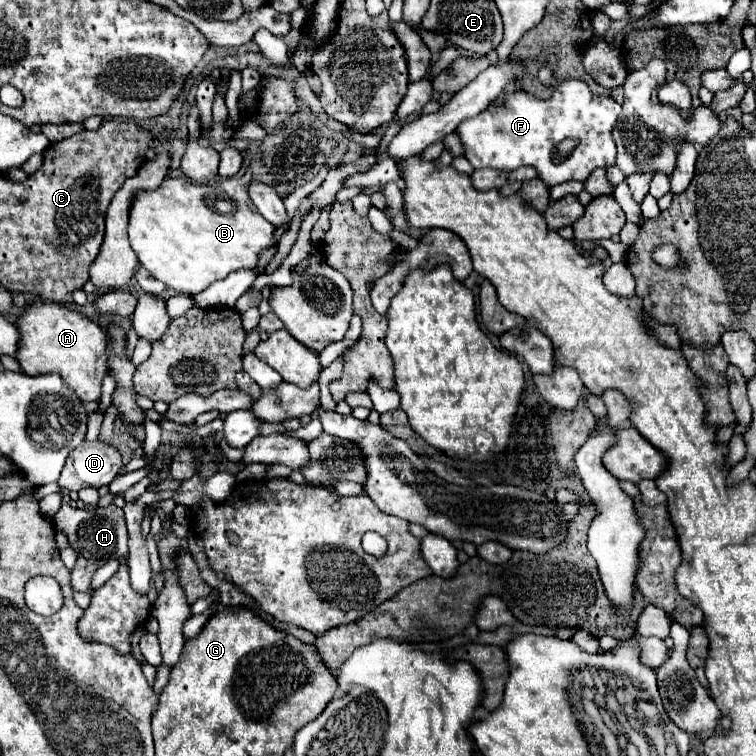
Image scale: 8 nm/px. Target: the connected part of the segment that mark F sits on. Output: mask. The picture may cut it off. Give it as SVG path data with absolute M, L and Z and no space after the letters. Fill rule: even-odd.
M545 64L539 68L539 76L553 76L553 96L549 100L539 100L523 90L511 94L507 102L495 110L495 114L489 114L487 110L481 112L481 116L463 120L457 128L459 138L465 146L465 156L475 168L497 168L497 170L515 170L519 166L535 166L537 176L547 184L555 186L567 180L579 180L585 182L587 176L595 168L607 168L615 164L615 142L611 138L613 124L617 122L617 116L621 112L621 104L617 104L611 96L597 96L589 90L589 86L583 84L583 80L555 80L553 70ZM565 138L575 138L579 144L573 148L569 156L565 156L561 162L555 162L557 144Z

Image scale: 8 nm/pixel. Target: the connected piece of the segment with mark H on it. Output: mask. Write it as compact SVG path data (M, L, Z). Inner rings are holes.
M67 504L61 506L61 510L53 516L53 526L69 538L71 548L77 552L77 564L71 572L71 586L73 590L81 592L91 592L91 578L97 568L107 564L111 558L123 560L127 556L127 528L125 528L125 518L123 510L117 508L115 504L109 504L105 508L97 508L95 514L85 514L85 520L81 524L83 530L67 530Z

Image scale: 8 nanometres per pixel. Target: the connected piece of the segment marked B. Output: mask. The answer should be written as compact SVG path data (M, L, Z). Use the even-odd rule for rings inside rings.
M249 174L225 178L217 184L193 184L183 178L167 178L157 190L137 192L129 214L129 242L141 266L145 266L153 278L167 284L167 288L189 296L199 294L217 280L223 280L229 272L255 268L261 252L275 246L275 226L269 224L257 208L253 208L247 194L249 182Z

